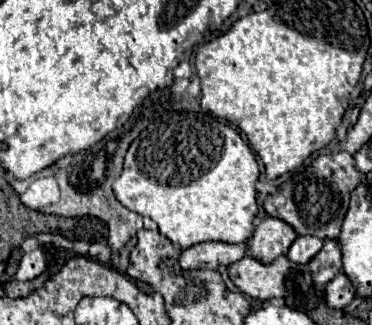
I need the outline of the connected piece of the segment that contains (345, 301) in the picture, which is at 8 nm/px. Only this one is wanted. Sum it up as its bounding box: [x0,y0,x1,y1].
[326,272,356,308]

